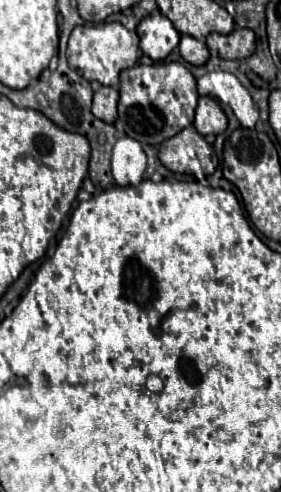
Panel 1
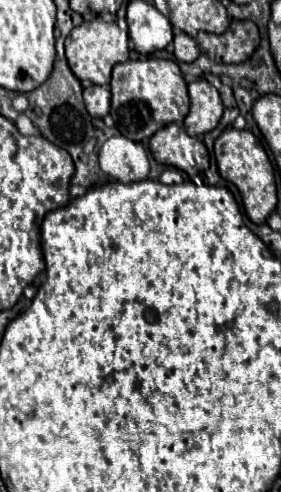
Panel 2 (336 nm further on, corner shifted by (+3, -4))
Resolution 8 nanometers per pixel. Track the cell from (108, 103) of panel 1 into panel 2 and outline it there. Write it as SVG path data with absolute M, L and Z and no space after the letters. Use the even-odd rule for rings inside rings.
M96 84L84 86L84 104L88 114L94 118L104 118L110 112L110 90Z

